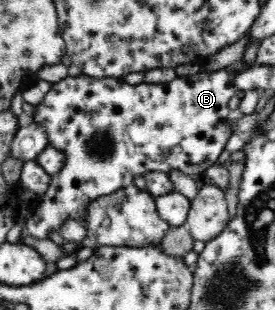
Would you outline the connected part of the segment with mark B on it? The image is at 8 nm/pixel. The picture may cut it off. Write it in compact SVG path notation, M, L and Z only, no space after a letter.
M221 68L215 71L191 69L185 76L174 78L168 83L131 85L118 77L93 78L86 74L66 76L51 85L43 102L36 106L32 118L35 124L47 133L48 145L65 153L65 164L51 177L50 185L40 196L38 205L31 208L31 214L24 225L24 235L47 240L53 230L61 230L63 222L74 218L85 223L87 204L101 196L127 188L135 176L147 172L180 170L187 176L201 181L206 170L217 162L227 140L233 134L232 112L227 105L235 96L236 73Z

